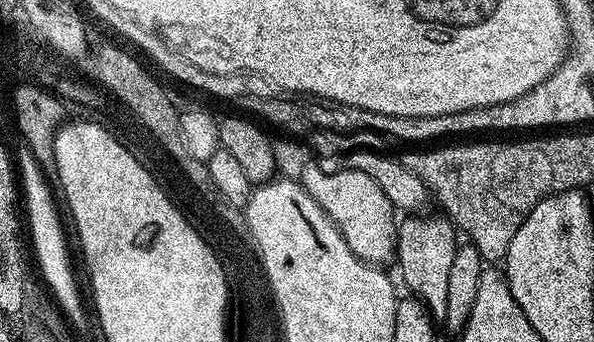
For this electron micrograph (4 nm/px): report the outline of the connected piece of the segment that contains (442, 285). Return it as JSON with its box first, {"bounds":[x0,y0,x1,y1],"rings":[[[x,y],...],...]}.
{"bounds":[395,215,458,319],"rings":[[[408,215],[399,222],[396,230],[395,264],[400,264],[400,277],[404,280],[407,292],[420,300],[428,308],[433,318],[442,319],[446,315],[446,278],[450,275],[450,267],[454,263],[454,255],[458,248],[458,230],[447,216],[420,217],[424,215]]]}

